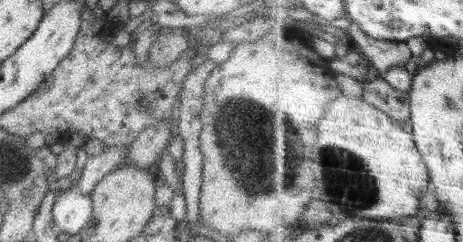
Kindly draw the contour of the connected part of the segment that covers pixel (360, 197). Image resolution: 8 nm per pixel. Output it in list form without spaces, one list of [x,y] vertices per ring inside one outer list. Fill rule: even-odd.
[[[344,93],[342,98],[338,98],[327,106],[327,115],[319,122],[318,126],[313,132],[318,134],[310,134],[310,138],[314,136],[318,142],[314,144],[314,170],[318,176],[318,188],[320,188],[320,196],[322,200],[330,206],[330,210],[340,218],[368,218],[368,219],[408,219],[411,216],[419,214],[422,208],[423,196],[426,195],[426,190],[431,186],[432,177],[429,171],[427,161],[423,157],[423,152],[419,149],[419,145],[415,141],[415,133],[404,130],[402,122],[393,119],[387,112],[380,110],[377,106],[366,102],[364,99],[356,98],[354,96],[347,96]]]

